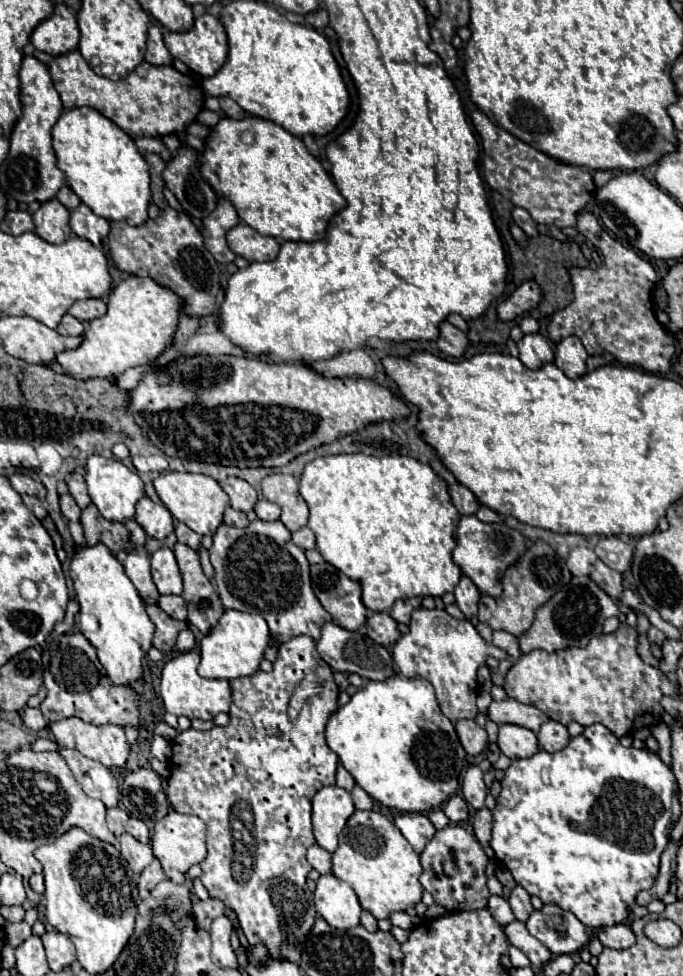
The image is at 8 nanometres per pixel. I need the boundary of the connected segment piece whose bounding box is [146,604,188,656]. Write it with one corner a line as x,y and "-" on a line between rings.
148,604
146,612
150,616
150,620
156,626
156,634
154,634
154,648
158,648
160,652
164,652
166,656
172,654
174,646
176,646
176,636
180,630
184,630
188,624
186,622
178,622
174,618
170,618
168,614
164,614
160,610
160,606
156,604

